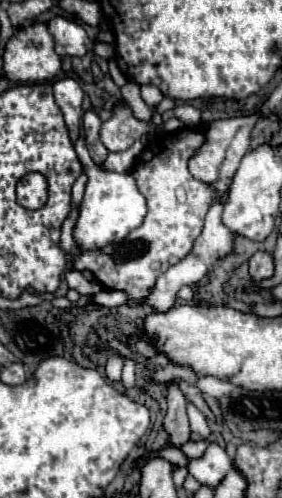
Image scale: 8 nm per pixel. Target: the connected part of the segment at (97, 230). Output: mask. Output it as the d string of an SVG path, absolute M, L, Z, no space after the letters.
M78 139L76 143L78 159L84 167L84 173L88 175L84 199L80 205L80 215L74 225L74 241L80 251L96 251L110 243L114 243L120 237L126 237L132 229L136 229L146 215L146 199L140 195L136 181L130 173L112 173L100 169L92 157L88 155L88 149L84 145L84 139Z

